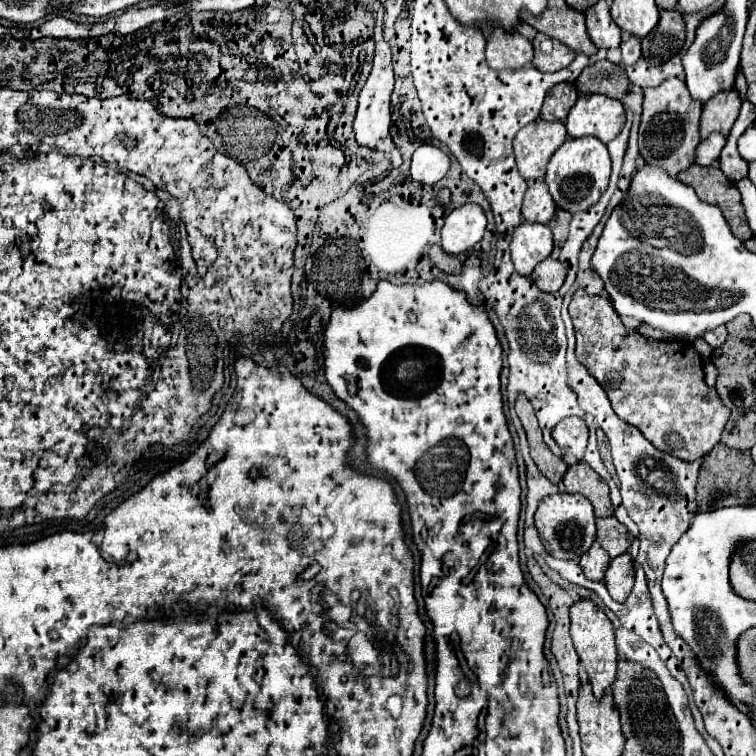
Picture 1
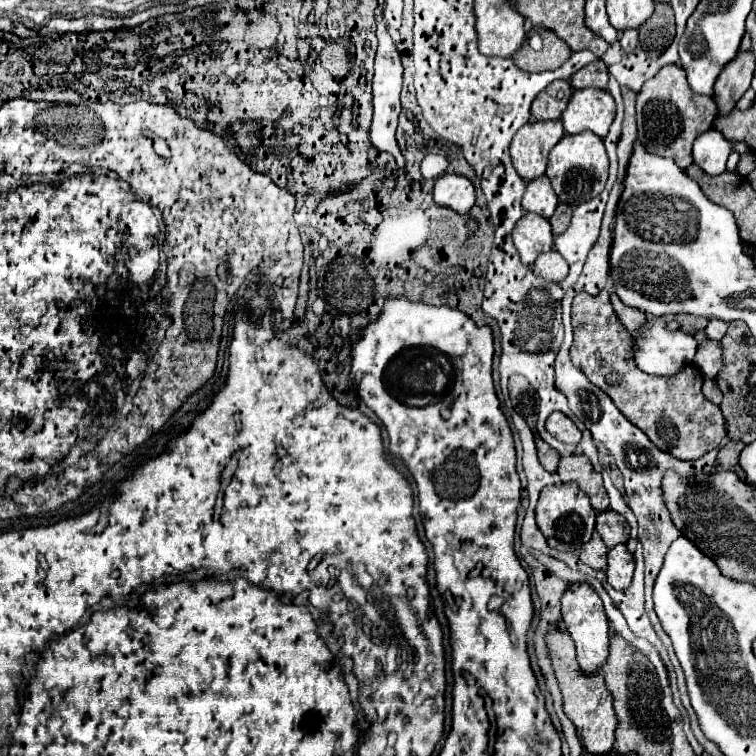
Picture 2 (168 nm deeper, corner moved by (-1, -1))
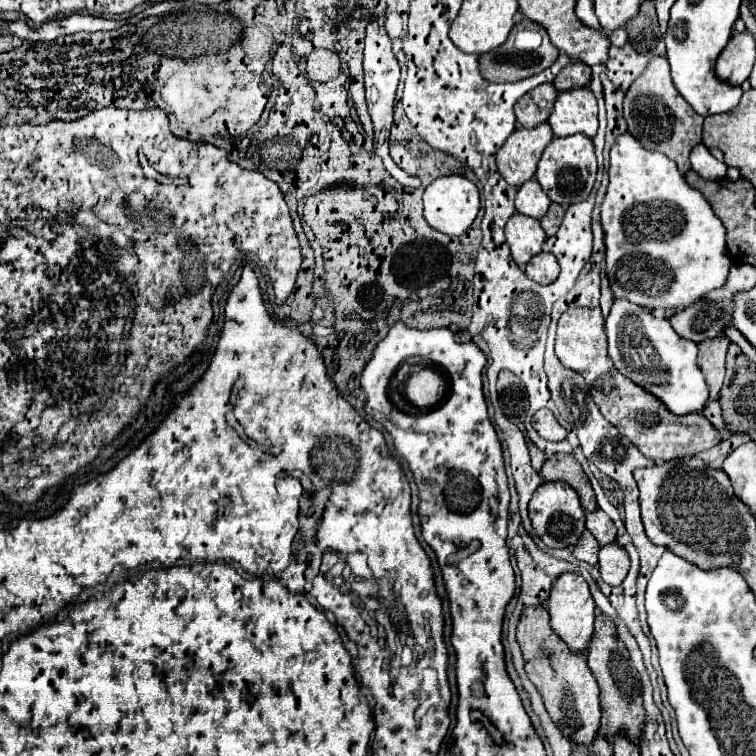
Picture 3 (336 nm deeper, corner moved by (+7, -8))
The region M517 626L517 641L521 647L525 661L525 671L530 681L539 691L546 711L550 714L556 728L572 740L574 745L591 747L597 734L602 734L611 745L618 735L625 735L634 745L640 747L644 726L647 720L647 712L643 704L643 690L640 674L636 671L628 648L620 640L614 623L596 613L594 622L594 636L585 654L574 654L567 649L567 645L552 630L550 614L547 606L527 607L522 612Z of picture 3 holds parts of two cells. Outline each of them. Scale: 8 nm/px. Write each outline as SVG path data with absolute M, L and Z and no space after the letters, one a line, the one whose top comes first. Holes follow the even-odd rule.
M547 606L527 607L522 612L517 626L517 641L521 647L523 659L525 661L525 671L530 681L539 691L546 711L550 714L556 728L561 733L572 740L574 745L583 745L591 747L594 739L599 734L602 720L602 710L600 707L600 689L592 671L588 668L585 654L574 654L567 649L567 645L558 637L558 634L552 630L550 623L550 614Z
M596 613L594 622L594 636L585 657L590 671L592 671L600 689L600 707L602 720L599 734L602 734L611 745L618 735L625 735L634 745L640 747L647 712L643 704L643 690L640 674L636 671L628 648L620 640L614 623Z

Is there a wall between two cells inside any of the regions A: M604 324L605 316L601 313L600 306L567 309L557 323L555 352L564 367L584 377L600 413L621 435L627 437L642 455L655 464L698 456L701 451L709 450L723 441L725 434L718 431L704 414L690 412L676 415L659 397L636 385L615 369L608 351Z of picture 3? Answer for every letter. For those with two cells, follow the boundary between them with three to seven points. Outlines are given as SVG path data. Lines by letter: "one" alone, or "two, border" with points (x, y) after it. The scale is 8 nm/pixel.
A: one

